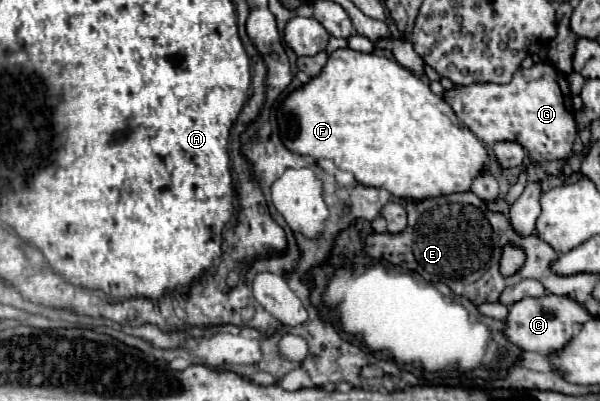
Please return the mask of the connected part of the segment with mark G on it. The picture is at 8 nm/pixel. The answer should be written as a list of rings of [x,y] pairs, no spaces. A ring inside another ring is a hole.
[[[542,61],[528,71],[516,71],[506,85],[474,83],[456,87],[454,91],[446,91],[444,99],[454,109],[456,117],[488,147],[500,141],[514,141],[522,143],[534,161],[568,159],[578,129],[568,79],[566,75],[560,77],[560,83],[556,79],[556,69],[548,61]]]

